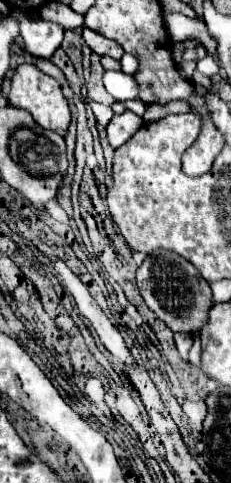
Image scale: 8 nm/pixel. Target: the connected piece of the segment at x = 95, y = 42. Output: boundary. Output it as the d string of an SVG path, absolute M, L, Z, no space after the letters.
M84 27L84 41L86 41L86 45L88 45L96 55L108 55L108 57L118 59L118 61L120 61L122 55L124 55L124 49L120 49L120 45L118 45L116 41L110 41L110 39L94 33L94 31L88 29L88 27Z

